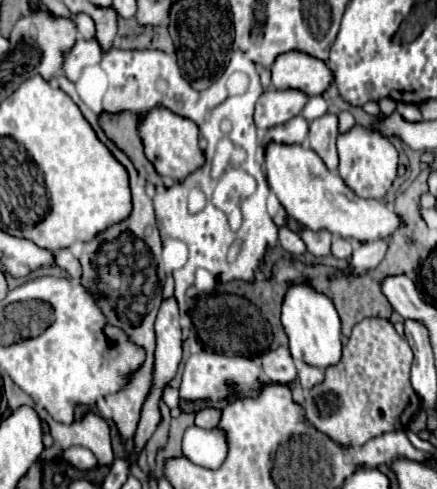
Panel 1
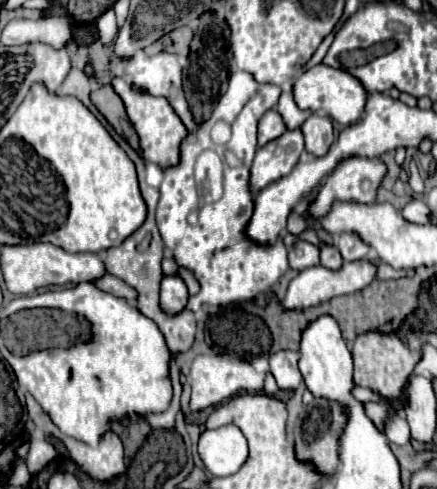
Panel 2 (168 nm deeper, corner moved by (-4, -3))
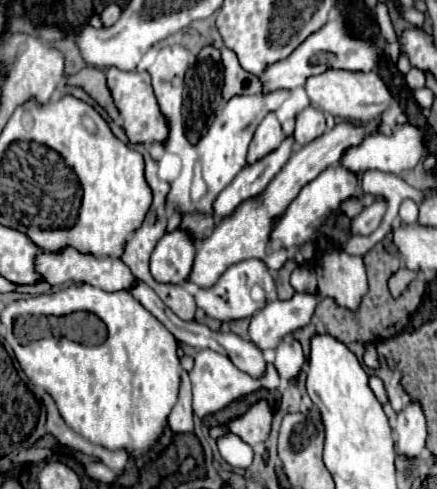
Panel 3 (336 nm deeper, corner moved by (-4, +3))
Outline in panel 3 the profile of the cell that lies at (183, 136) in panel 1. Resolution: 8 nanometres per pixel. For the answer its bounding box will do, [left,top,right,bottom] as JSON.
[106,67,168,145]

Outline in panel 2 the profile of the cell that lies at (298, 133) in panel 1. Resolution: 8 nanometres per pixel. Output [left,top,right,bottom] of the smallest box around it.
[250,129,304,193]

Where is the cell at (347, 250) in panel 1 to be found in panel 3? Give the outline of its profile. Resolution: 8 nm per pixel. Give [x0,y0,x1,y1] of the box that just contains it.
[352,197,386,235]

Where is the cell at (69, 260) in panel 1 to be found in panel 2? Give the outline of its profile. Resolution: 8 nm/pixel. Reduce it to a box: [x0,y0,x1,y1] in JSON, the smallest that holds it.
[94,275,136,301]

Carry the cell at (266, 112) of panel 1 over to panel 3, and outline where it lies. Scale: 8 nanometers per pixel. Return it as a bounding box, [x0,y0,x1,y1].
[246,113,284,165]

